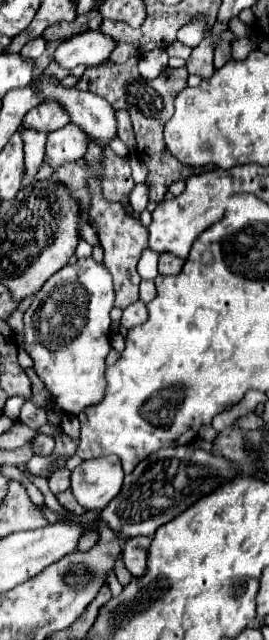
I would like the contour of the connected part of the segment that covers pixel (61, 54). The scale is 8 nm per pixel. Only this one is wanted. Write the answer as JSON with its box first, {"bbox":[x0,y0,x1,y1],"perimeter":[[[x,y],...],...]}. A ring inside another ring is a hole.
{"bbox":[55,31,115,69],"perimeter":[[[89,31],[63,41],[55,51],[55,61],[63,69],[73,69],[77,65],[91,67],[109,59],[113,47],[115,43],[109,37],[99,31]]]}

